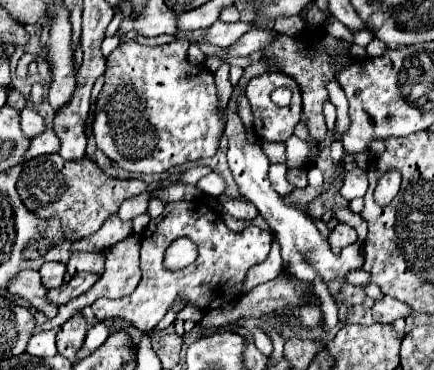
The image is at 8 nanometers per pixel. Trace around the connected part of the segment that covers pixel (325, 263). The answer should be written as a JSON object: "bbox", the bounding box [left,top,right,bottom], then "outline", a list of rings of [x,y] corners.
{"bbox":[226,88,362,324],"outline":[[[234,88],[234,94],[230,98],[230,110],[228,110],[228,124],[226,124],[226,138],[228,138],[228,164],[232,170],[232,176],[238,184],[240,194],[250,200],[258,212],[266,218],[266,222],[270,224],[274,236],[278,238],[280,246],[282,246],[282,260],[284,260],[284,270],[288,274],[292,274],[298,280],[304,282],[314,282],[316,278],[322,278],[338,306],[338,320],[340,324],[350,322],[350,318],[354,316],[352,306],[340,302],[340,290],[346,284],[346,276],[352,270],[360,270],[362,268],[362,244],[350,244],[346,248],[340,250],[340,254],[334,254],[330,250],[330,242],[326,236],[322,236],[318,232],[318,228],[314,226],[314,222],[304,214],[298,212],[292,204],[288,204],[270,184],[268,180],[268,158],[262,152],[260,144],[248,144],[244,138],[244,124],[240,122],[240,116],[236,114],[236,104],[234,104],[234,96],[236,96],[238,88]]]}

